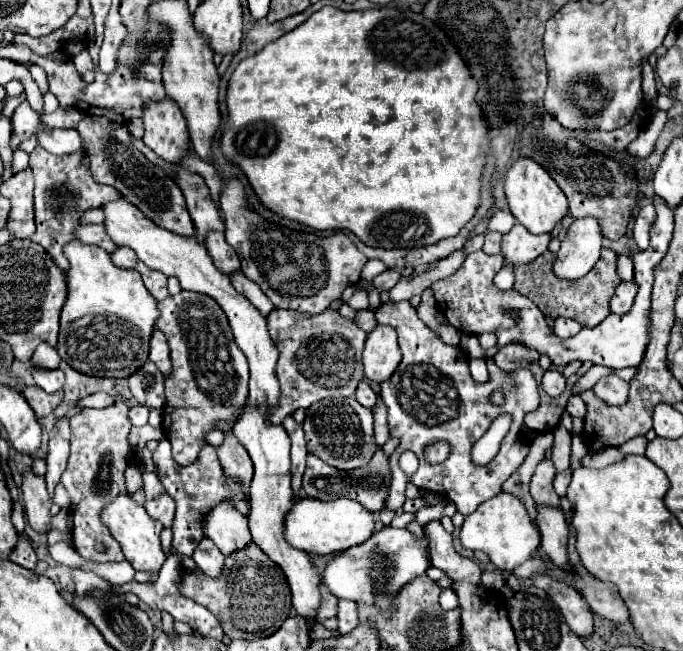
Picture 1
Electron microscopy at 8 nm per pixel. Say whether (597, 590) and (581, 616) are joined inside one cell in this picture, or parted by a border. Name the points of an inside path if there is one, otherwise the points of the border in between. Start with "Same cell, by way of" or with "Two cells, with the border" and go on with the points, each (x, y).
Two cells, with the border (567, 587), (573, 588), (573, 591), (576, 591), (577, 595), (580, 595), (581, 599), (584, 599), (585, 603), (590, 605), (595, 615)

